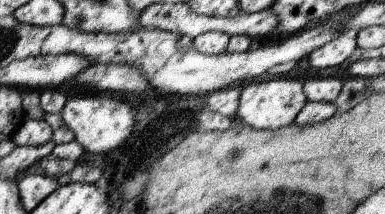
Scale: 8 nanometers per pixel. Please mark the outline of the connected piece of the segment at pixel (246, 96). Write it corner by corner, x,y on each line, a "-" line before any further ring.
272,78
262,82
249,81
241,88
240,96
238,96
238,108
234,114
234,119
252,128
268,128
268,130
276,130
280,126
290,124
295,120
296,114
302,110
302,106
306,104
304,92
302,92
303,82
298,80
290,80
290,78

